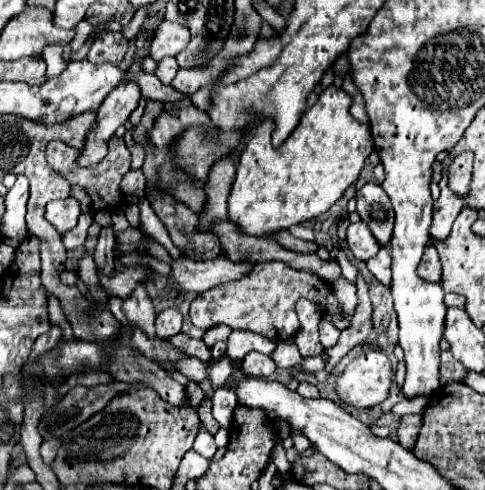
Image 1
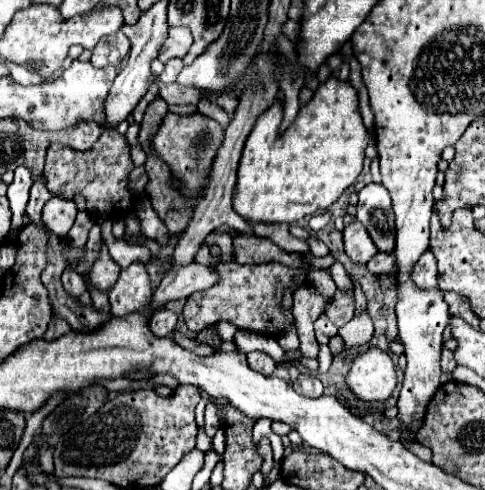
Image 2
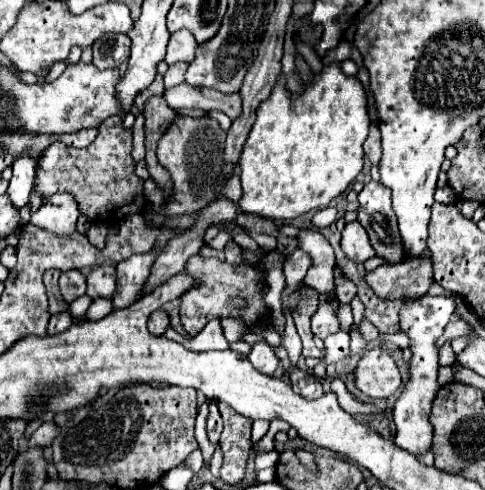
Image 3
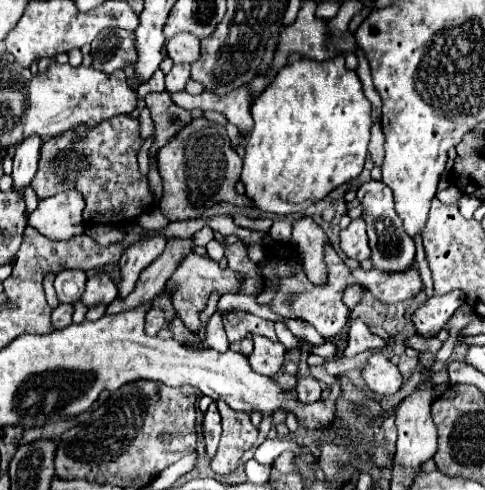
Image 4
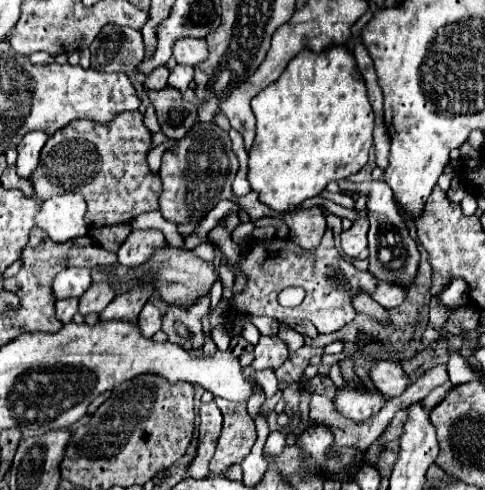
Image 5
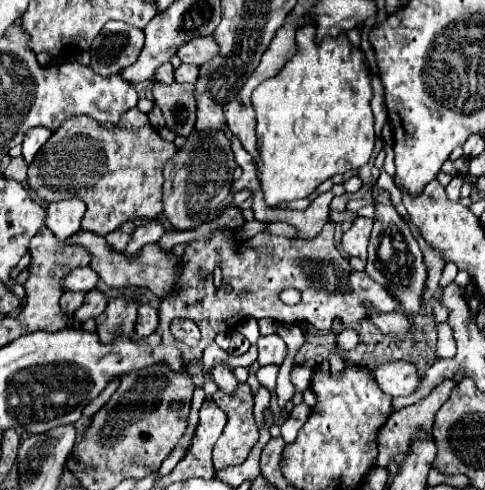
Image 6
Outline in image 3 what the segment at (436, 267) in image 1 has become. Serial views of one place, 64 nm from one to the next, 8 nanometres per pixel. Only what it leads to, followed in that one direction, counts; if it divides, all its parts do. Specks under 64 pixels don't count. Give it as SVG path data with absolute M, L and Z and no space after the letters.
M428 252L402 264L384 264L366 274L366 282L380 298L418 298L432 286L432 260Z

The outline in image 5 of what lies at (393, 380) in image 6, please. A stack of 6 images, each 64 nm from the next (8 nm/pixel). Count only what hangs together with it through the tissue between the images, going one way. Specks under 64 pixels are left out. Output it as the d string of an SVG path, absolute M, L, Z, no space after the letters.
M378 360L368 370L368 376L384 396L400 396L408 388L408 376L394 360Z

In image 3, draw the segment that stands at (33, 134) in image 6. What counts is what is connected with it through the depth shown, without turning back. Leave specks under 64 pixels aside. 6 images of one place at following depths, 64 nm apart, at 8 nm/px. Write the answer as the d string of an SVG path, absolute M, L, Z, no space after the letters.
M22 154L22 156L14 162L12 170L14 170L14 176L12 176L10 186L8 186L8 196L10 196L12 204L14 204L14 208L20 210L22 206L28 204L30 192L32 192L32 188L34 188L36 162L34 162L30 156Z

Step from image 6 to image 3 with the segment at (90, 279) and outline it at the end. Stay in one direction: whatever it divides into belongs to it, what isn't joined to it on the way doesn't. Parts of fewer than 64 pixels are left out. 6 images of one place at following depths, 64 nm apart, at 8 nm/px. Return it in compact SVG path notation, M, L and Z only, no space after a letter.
M68 270L60 276L60 290L66 302L74 302L86 292L86 278L80 270Z

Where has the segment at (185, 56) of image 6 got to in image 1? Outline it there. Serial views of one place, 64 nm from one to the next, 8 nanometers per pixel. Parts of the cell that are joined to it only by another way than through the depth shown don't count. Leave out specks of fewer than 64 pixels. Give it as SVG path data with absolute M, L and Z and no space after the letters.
M162 18L152 30L150 58L162 60L164 56L176 56L180 50L186 48L188 42L190 42L188 28L184 28L182 24L172 24L170 20Z

